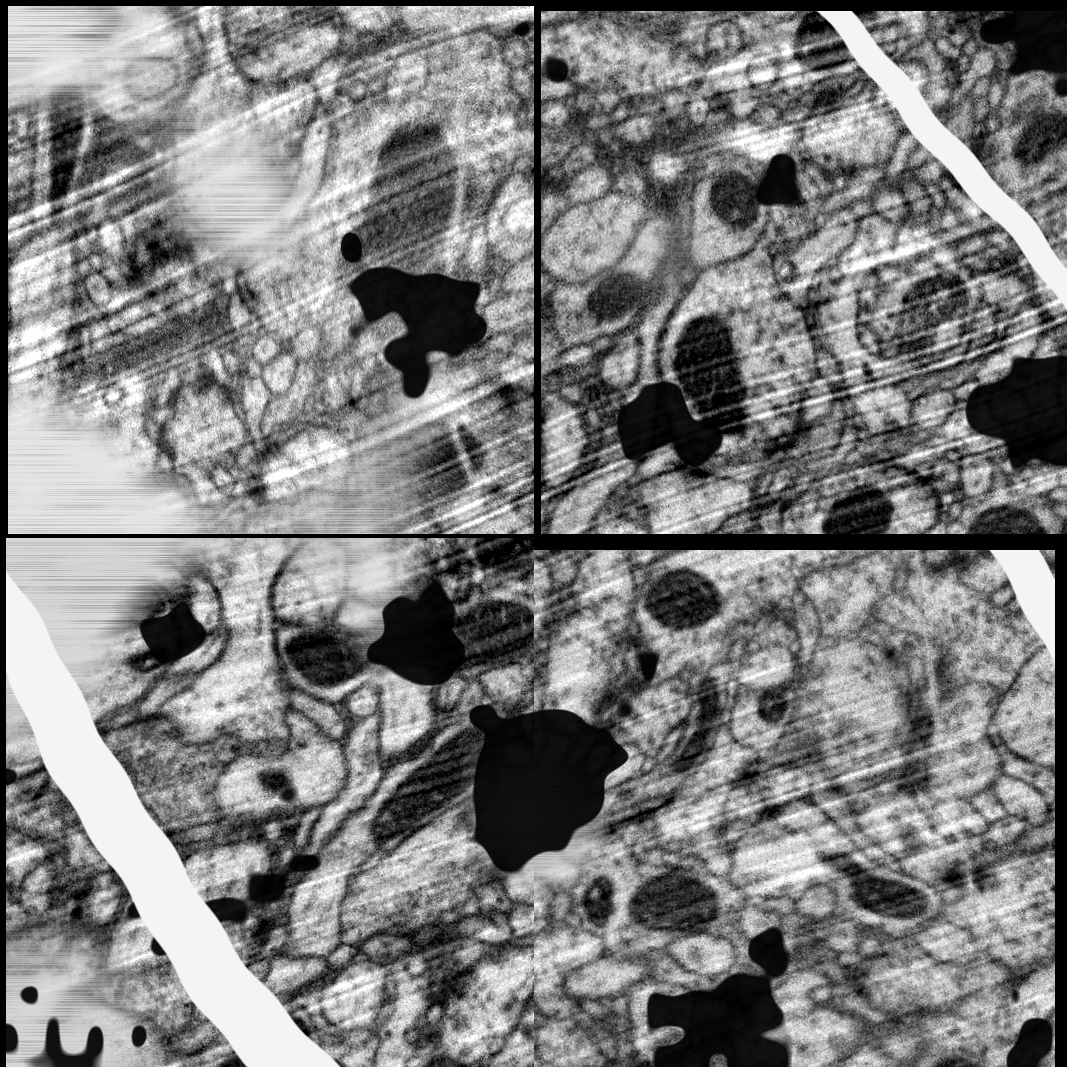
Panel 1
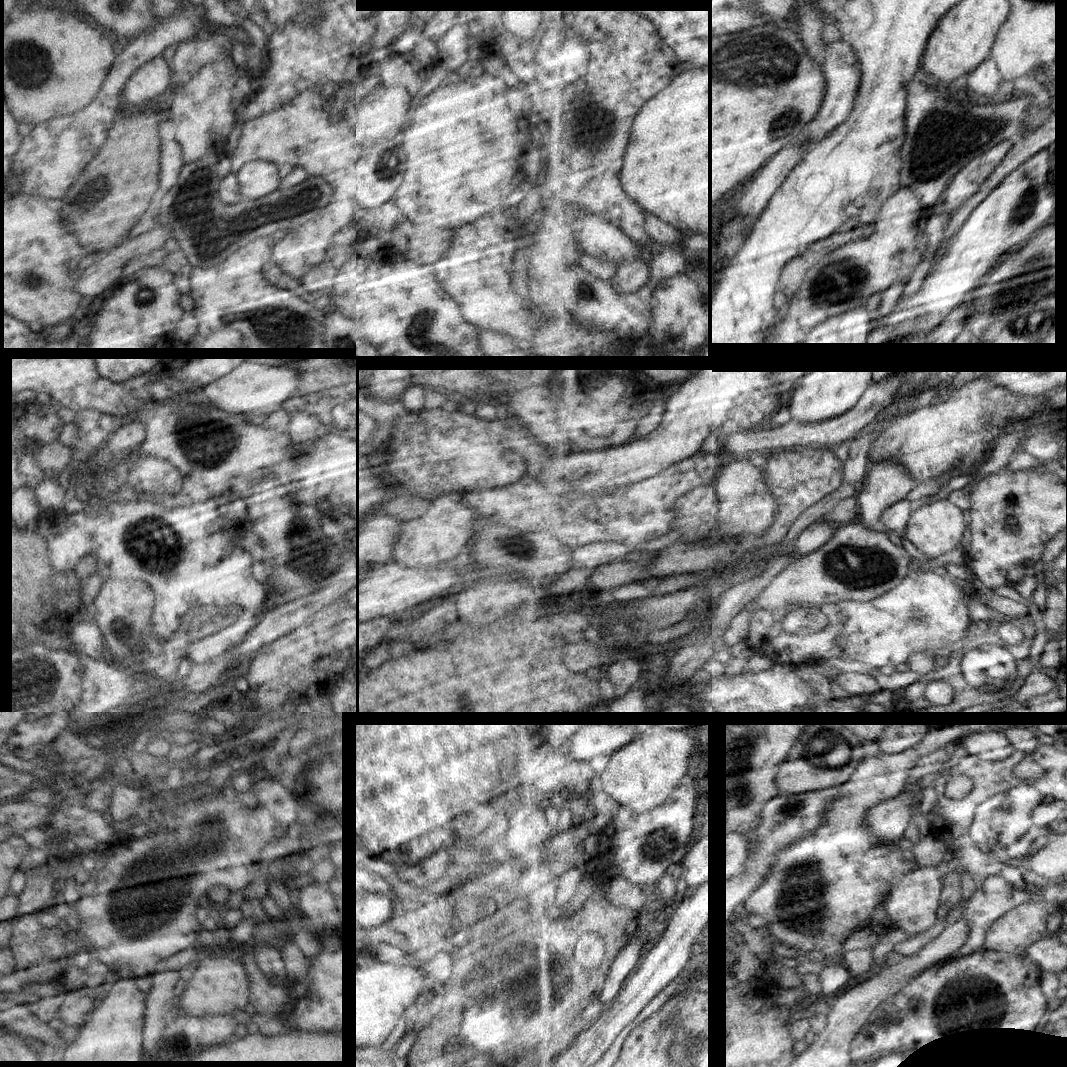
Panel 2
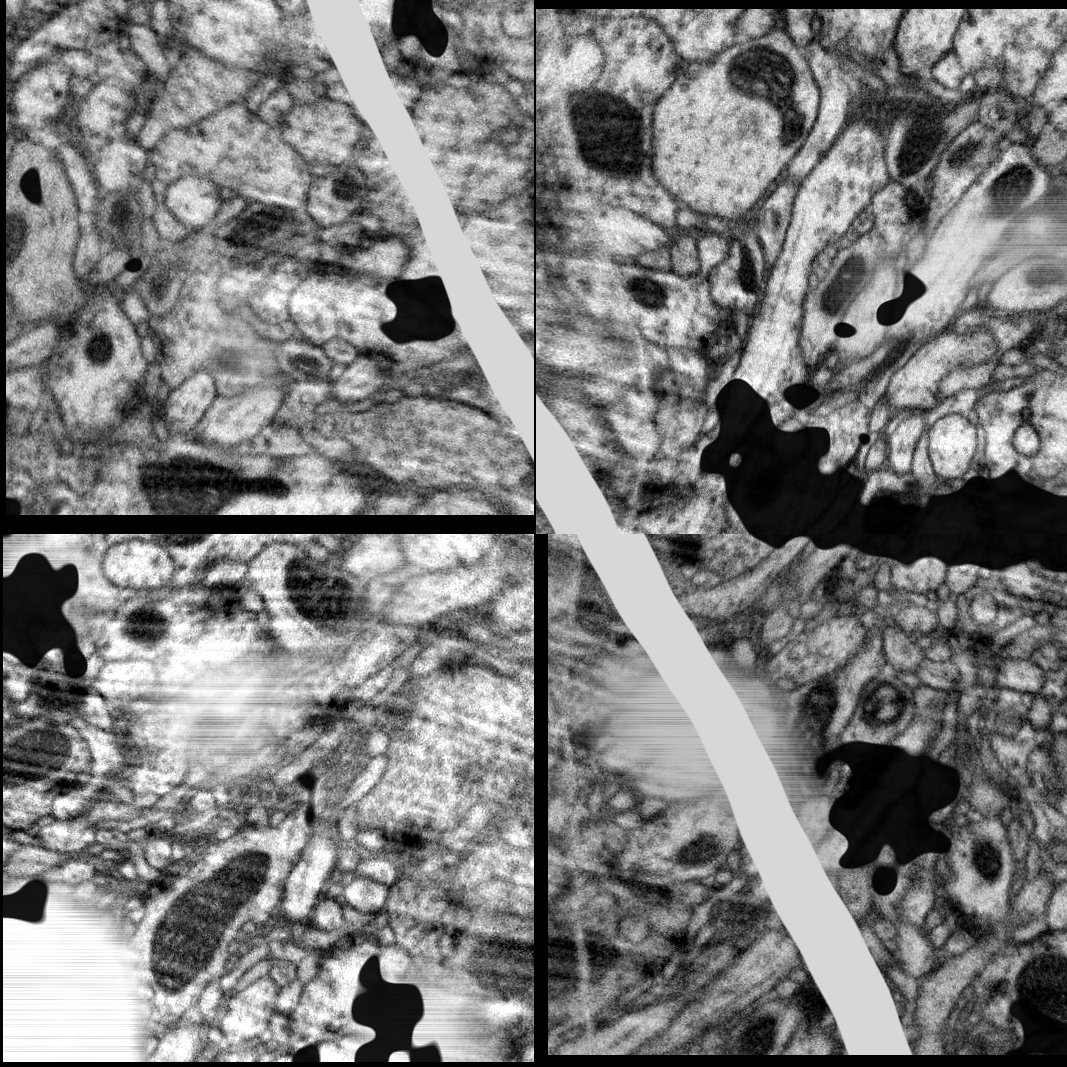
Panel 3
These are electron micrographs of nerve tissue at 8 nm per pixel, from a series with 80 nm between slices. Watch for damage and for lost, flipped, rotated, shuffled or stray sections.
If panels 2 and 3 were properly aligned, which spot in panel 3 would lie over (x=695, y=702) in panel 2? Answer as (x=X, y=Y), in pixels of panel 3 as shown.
(x=776, y=678)

